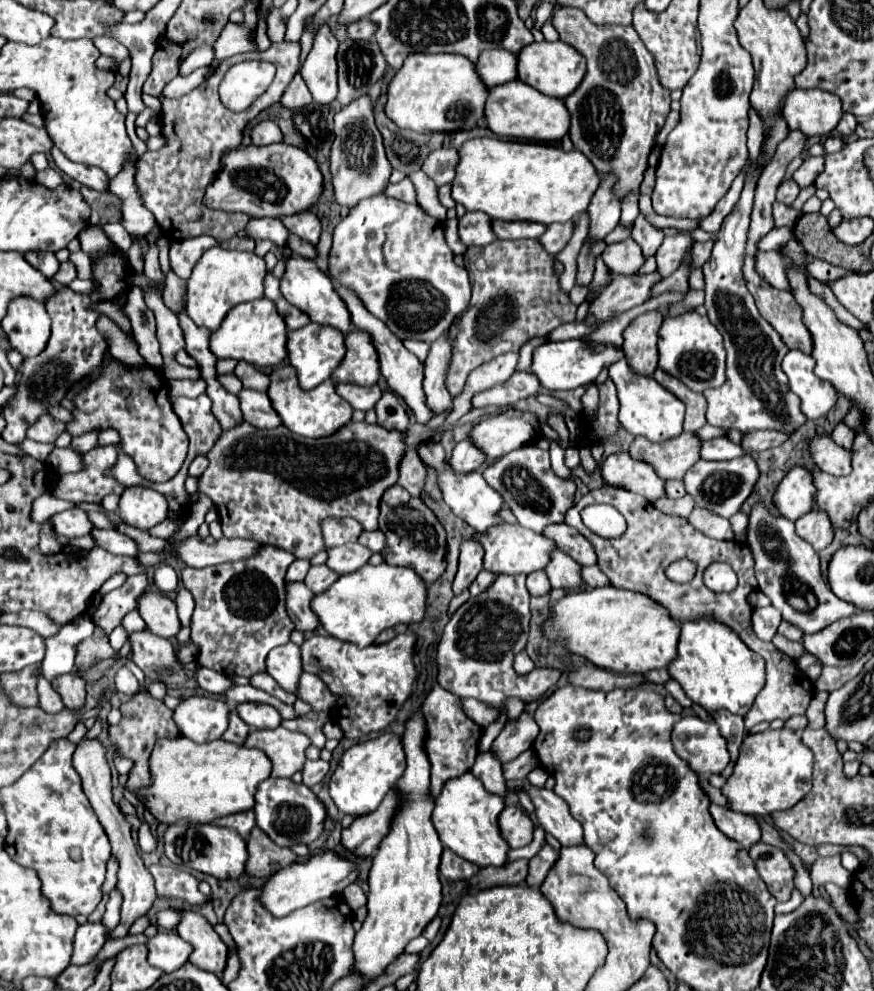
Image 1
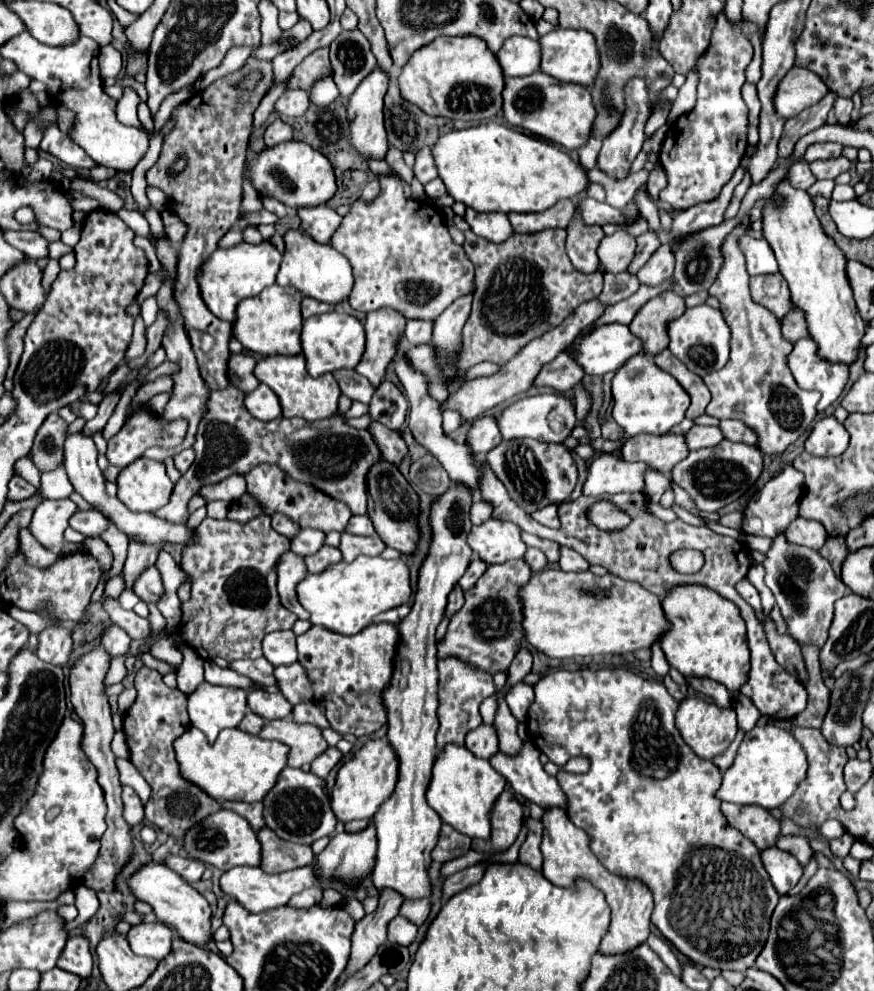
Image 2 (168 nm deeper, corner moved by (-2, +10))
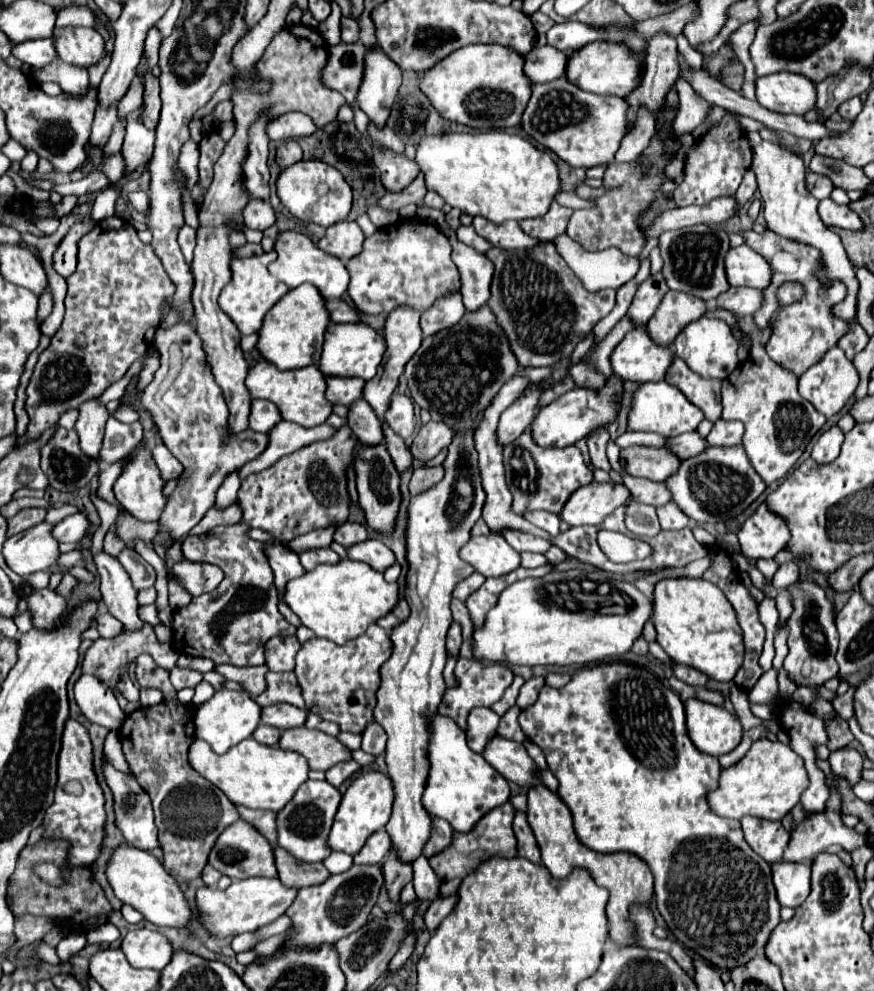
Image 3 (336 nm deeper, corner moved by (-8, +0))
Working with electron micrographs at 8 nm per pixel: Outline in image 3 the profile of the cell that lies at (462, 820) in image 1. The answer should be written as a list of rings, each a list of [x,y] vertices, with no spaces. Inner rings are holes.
[[[435,714],[429,720],[429,776],[423,792],[423,806],[431,816],[445,818],[453,830],[469,832],[477,820],[487,814],[491,808],[505,804],[511,796],[509,784],[493,766],[485,762],[485,758],[473,750],[469,750],[465,742],[465,732],[451,720],[441,714]]]

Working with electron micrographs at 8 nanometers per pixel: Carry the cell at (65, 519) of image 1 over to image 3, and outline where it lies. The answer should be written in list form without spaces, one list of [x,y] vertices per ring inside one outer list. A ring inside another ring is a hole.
[[[37,524],[15,536],[9,536],[3,544],[5,564],[27,578],[37,570],[49,568],[59,556],[59,542],[51,536],[51,524]]]

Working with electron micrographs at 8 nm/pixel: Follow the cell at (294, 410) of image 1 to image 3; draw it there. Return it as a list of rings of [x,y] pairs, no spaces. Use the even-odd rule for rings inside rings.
[[[261,360],[249,370],[245,384],[247,384],[253,398],[271,400],[279,408],[279,414],[283,420],[295,422],[305,428],[323,424],[333,408],[333,404],[327,402],[327,398],[325,398],[325,388],[327,388],[325,376],[317,370],[315,364],[305,366],[305,368],[297,368],[297,370],[279,370],[271,362]]]

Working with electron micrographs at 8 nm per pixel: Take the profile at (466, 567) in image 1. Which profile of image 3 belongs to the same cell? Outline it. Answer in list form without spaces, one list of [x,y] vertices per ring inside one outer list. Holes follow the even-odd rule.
[[[457,622],[451,624],[449,632],[447,632],[447,654],[449,656],[459,656],[459,648],[461,648],[461,626]]]

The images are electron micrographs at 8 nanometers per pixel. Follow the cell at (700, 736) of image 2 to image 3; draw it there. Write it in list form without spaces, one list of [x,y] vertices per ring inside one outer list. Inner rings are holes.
[[[689,698],[683,704],[689,738],[701,752],[721,756],[737,748],[743,728],[731,712],[697,698]]]

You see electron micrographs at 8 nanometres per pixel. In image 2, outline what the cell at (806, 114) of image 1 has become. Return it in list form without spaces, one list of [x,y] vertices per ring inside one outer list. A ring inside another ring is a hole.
[[[793,66],[777,86],[775,110],[783,118],[797,116],[805,108],[817,104],[827,92],[829,88],[819,76],[815,76],[815,72],[807,72],[807,68]]]

